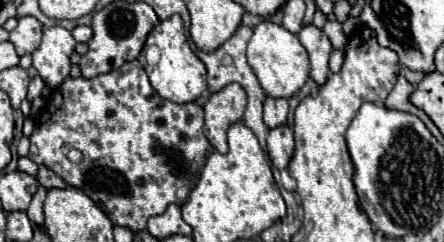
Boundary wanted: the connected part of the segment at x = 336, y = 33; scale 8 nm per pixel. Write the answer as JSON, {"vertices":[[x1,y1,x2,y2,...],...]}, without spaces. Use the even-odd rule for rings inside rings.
{"vertices":[[336,19,328,21,324,25,324,33,328,35,328,39,330,39,330,43,332,43,334,49,344,51,344,47,346,47,346,35,344,35,344,29,342,29,340,21,336,21]]}

